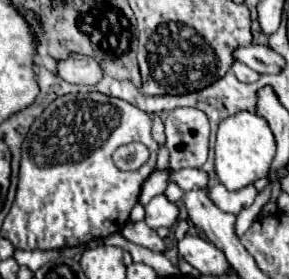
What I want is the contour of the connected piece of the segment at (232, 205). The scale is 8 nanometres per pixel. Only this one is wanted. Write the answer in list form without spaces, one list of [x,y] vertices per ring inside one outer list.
[[[217,183],[211,191],[209,191],[209,197],[211,201],[221,209],[221,211],[227,211],[227,213],[239,213],[241,209],[249,207],[255,197],[257,197],[257,189],[255,185],[247,185],[239,191],[227,191],[221,183]]]

